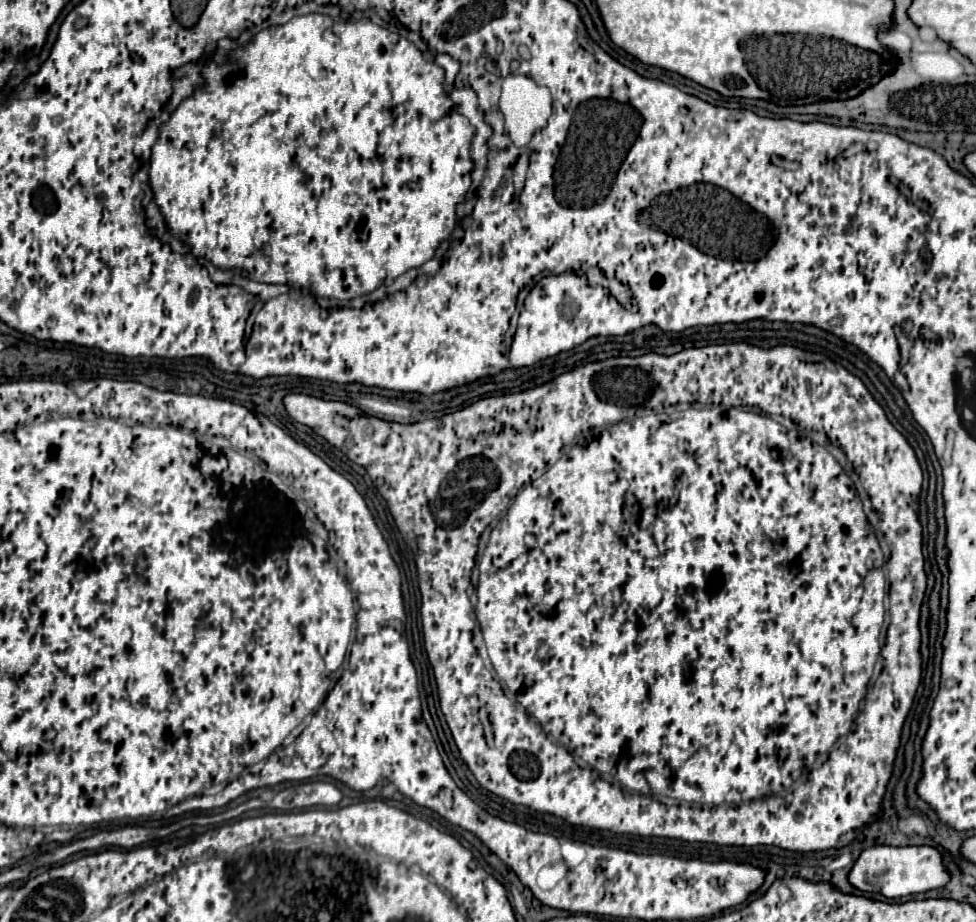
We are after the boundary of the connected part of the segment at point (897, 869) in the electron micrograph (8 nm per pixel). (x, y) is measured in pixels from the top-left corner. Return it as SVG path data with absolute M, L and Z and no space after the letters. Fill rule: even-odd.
M873 846L857 858L849 882L863 892L881 892L887 898L903 898L909 894L943 888L951 874L943 866L943 854L933 846Z

